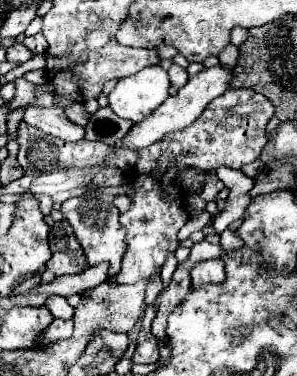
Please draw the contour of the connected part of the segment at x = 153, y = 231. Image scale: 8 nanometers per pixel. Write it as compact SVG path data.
M230 89L211 101L192 125L138 153L140 159L130 169L126 182L131 184L132 173L132 183L136 187L130 195L132 207L120 215L120 225L126 229L128 251L122 259L120 273L108 279L108 283L132 285L138 281L152 281L152 277L162 269L166 257L180 247L176 235L188 221L186 207L178 203L180 189L174 183L178 173L186 167L216 171L220 165L240 169L242 165L252 163L266 145L266 123L272 115L274 105L264 95L250 89Z

